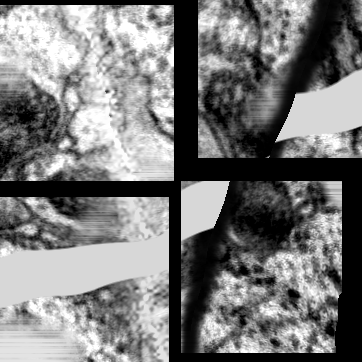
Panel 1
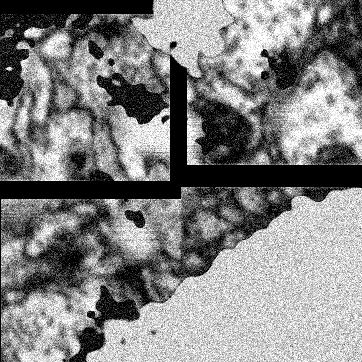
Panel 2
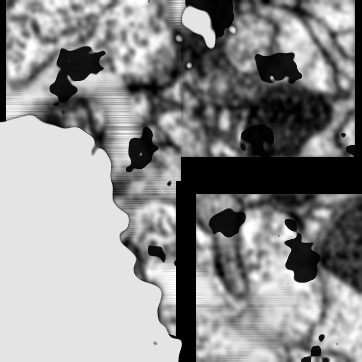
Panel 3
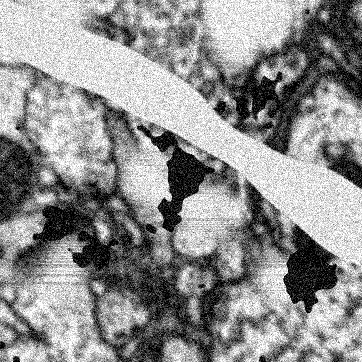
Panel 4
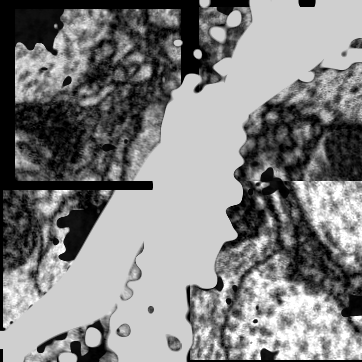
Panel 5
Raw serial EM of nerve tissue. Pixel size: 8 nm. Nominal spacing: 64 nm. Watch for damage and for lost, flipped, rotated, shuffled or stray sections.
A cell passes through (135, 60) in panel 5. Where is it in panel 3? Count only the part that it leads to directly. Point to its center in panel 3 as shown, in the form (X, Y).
(247, 45)

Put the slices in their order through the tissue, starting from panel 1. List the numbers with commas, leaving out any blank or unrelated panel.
1, 2, 5, 4, 3

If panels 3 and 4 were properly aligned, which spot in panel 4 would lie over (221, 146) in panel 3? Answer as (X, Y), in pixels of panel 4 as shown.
(124, 215)

